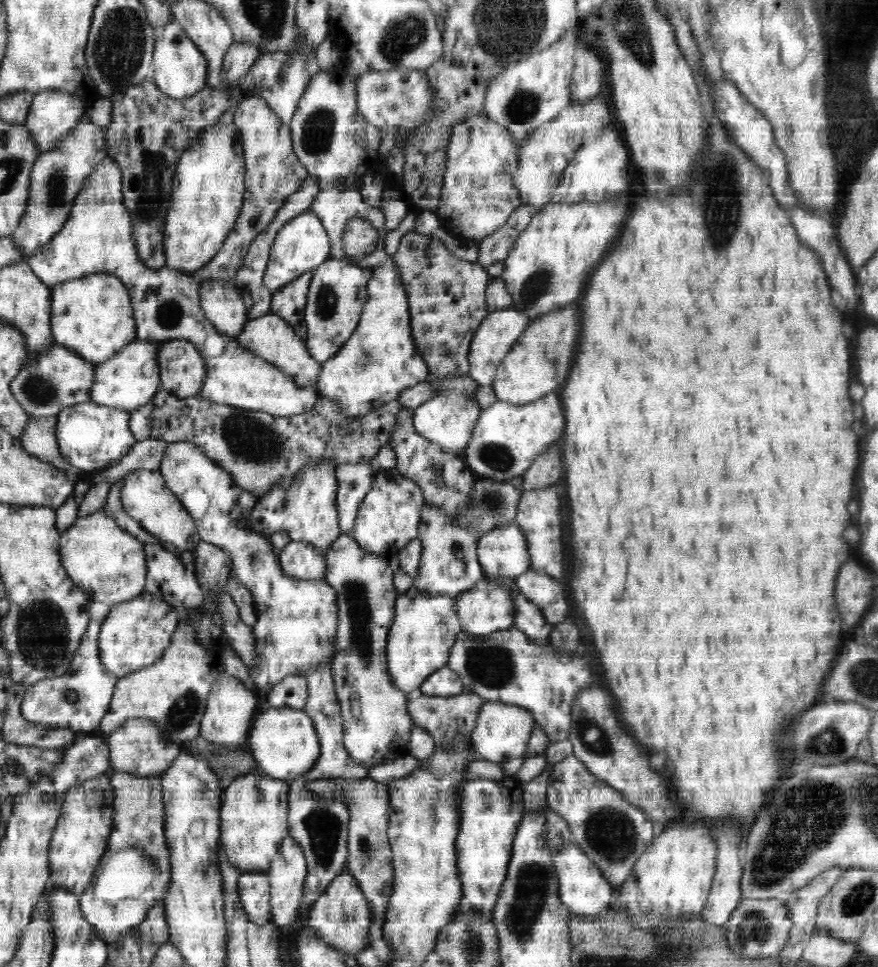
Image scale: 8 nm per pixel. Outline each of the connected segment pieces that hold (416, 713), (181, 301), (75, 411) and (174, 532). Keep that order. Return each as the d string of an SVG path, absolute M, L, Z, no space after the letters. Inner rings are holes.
M463 691L456 696L433 697L421 695L408 701L407 711L414 722L414 726L426 731L434 738L435 748L446 751L451 743L471 742L471 735L482 705L485 703L477 694Z
M109 156L104 157L86 179L58 234L36 254L27 257L26 264L50 287L90 274L105 273L120 279L130 294L137 340L186 339L197 346L206 366L206 380L198 394L204 400L263 411L276 417L291 417L312 410L320 397L317 387L302 388L294 384L292 377L242 348L235 338L216 330L205 316L199 298L200 285L192 276L166 266L148 269L142 265L132 237L131 218L123 203L121 170Z
M86 402L61 410L57 414L56 438L59 453L69 466L92 471L117 463L136 442L129 428L128 410Z
M137 470L126 474L120 495L126 513L138 521L146 532L153 534L161 542L170 542L177 550L193 548L198 540L195 521L166 486L159 470Z

